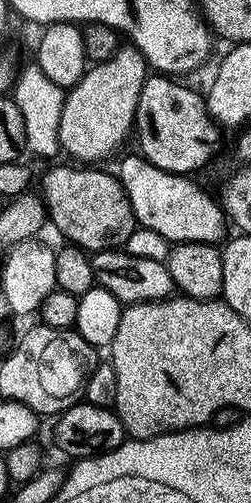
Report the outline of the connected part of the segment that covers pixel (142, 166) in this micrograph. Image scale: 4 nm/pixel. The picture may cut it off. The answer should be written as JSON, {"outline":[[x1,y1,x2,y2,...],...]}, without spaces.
{"outline":[[140,154,122,158,119,179,140,227,155,230,173,244,186,244,196,240,204,244,217,244,226,239,227,217,224,207,218,201,216,204,193,181,196,179,159,170,159,166,147,162]]}

